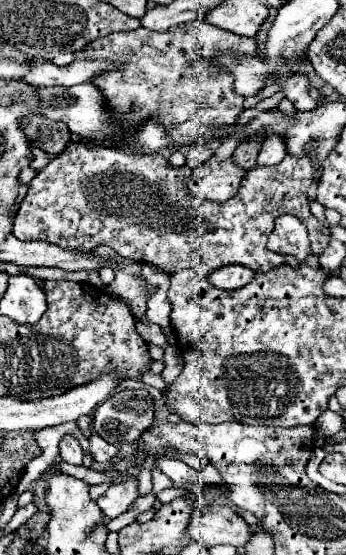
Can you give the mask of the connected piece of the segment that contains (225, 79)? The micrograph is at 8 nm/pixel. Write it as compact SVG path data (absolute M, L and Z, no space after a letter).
M204 19L192 21L192 23L184 23L180 27L172 27L164 33L156 33L156 31L148 31L144 27L138 27L136 31L124 31L124 33L112 33L106 37L96 39L92 45L88 45L84 51L80 51L76 55L76 59L110 59L116 61L120 53L124 53L126 57L122 59L122 63L126 67L122 67L120 71L110 71L104 73L100 77L96 77L92 83L96 83L98 89L102 89L106 101L110 103L110 107L116 111L116 119L128 127L128 125L136 125L140 121L144 121L150 115L156 115L162 119L162 123L170 129L168 131L168 141L176 147L188 145L188 143L202 143L214 137L214 127L220 125L230 125L238 119L240 109L244 107L244 97L240 97L234 87L232 81L234 77L224 71L222 67L212 67L212 57L216 51L222 49L232 49L232 51L248 51L254 53L256 51L256 41L250 37L242 37L224 29L218 29L210 23L206 23Z

